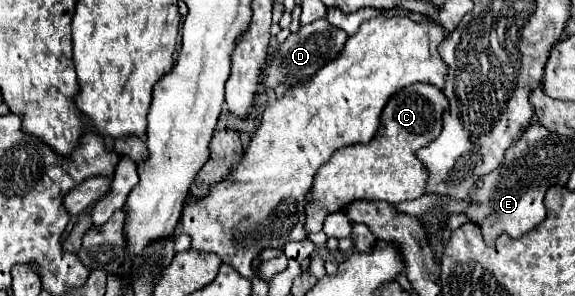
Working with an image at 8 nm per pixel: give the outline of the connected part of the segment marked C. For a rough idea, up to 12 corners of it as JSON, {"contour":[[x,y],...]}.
{"contour":[[394,93],[372,143],[316,173],[306,231],[358,199],[422,197],[414,153],[440,135],[446,97]]}

